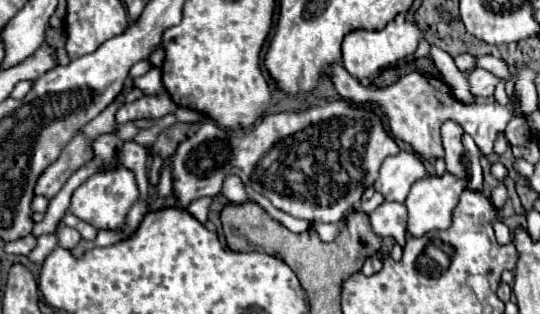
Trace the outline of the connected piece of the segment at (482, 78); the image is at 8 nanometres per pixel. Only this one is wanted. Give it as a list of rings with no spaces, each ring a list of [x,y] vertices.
[[[473,69],[469,73],[469,85],[471,85],[471,93],[475,97],[489,97],[493,95],[495,85],[499,83],[499,79],[495,75],[491,75],[485,69]]]

